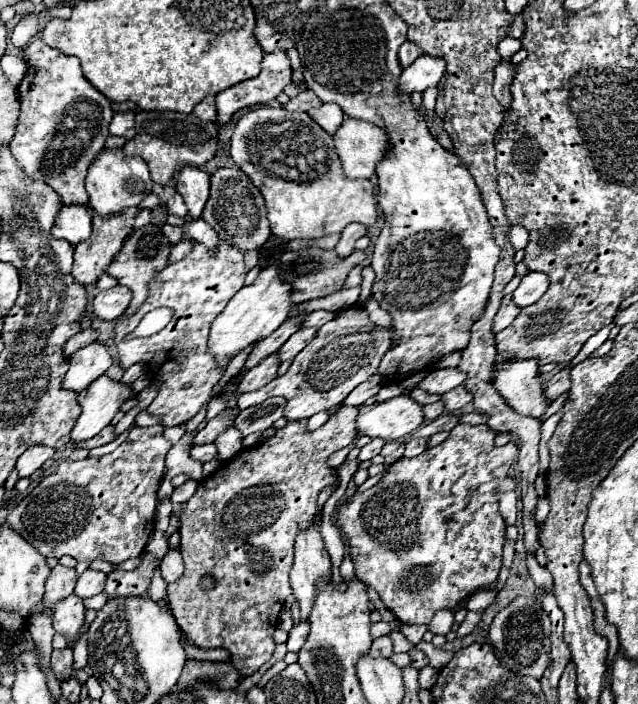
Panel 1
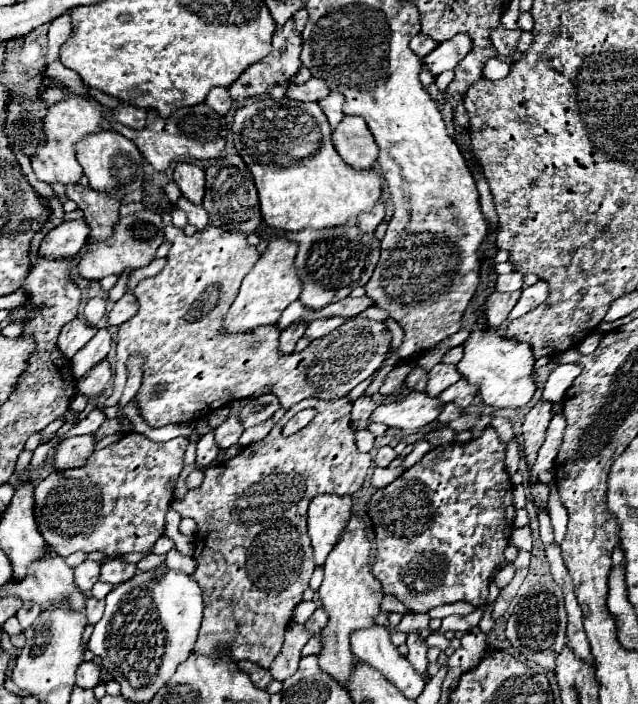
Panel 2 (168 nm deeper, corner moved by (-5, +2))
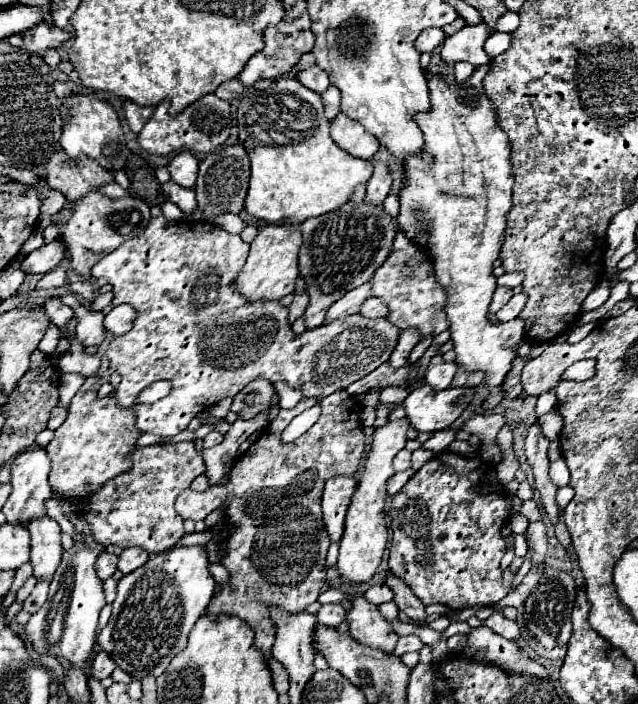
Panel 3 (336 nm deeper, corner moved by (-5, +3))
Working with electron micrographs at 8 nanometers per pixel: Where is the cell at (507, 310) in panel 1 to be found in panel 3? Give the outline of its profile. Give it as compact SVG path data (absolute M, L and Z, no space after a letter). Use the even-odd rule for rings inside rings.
M496 288L494 298L492 298L492 304L490 304L490 314L496 314L502 306L506 306L512 296L514 296L512 288Z

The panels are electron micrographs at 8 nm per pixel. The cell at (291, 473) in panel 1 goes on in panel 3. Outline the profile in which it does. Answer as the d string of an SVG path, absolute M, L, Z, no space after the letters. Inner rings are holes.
M338 390L330 396L326 396L320 406L322 414L318 422L304 432L298 440L290 444L280 442L282 430L290 424L294 416L314 406L314 398L302 398L296 408L292 410L280 410L278 418L268 424L258 440L234 462L234 466L228 472L228 480L210 484L204 492L184 490L174 508L184 520L204 520L210 512L224 508L224 514L228 522L234 526L234 530L226 536L226 556L222 556L222 566L228 570L230 580L226 584L218 584L218 590L214 592L206 614L210 620L224 616L238 616L242 618L252 630L254 630L254 646L268 658L272 652L272 644L276 640L276 624L270 620L272 608L282 608L284 612L304 612L304 608L318 600L320 588L326 580L326 552L330 546L330 538L326 534L326 528L322 524L322 512L320 512L320 496L326 480L334 476L350 476L354 478L364 454L364 432L360 424L360 402L356 402L346 390Z

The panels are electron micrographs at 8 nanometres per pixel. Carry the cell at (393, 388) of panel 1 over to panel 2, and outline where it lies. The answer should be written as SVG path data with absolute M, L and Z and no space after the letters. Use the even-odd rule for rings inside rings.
M438 363L430 369L430 381L428 381L428 387L426 387L426 393L430 397L438 397L446 387L454 385L460 377L458 377L458 371L454 369L454 365L446 365L446 363Z

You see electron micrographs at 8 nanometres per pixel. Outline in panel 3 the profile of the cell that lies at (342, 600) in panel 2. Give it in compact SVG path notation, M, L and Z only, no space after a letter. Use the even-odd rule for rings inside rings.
M404 418L404 420L388 422L386 426L376 428L376 432L374 432L372 448L366 458L364 476L360 478L358 490L352 496L352 502L350 502L350 508L346 514L344 534L340 540L340 550L338 550L336 570L338 570L338 578L344 584L368 584L382 562L382 554L384 554L384 548L388 542L388 530L386 530L386 522L384 522L386 480L394 474L392 458L404 448L408 426L410 426L410 422Z

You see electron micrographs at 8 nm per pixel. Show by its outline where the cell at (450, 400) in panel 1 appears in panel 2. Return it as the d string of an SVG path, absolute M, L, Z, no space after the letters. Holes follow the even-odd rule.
M460 379L454 385L450 385L444 393L440 393L440 401L456 403L460 409L466 409L476 397L476 393L478 393L478 385L470 385L466 379Z

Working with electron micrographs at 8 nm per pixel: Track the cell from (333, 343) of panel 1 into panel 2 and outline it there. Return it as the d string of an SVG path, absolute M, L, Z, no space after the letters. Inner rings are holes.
M174 225L164 227L164 241L170 243L170 251L166 255L166 267L144 281L138 283L134 295L140 303L138 313L126 321L118 329L116 341L116 369L114 369L114 393L108 397L106 407L118 405L122 389L126 385L126 359L132 353L142 353L146 359L142 385L136 393L136 403L142 419L150 423L150 427L164 427L170 423L188 423L198 421L210 411L216 411L232 401L250 397L260 387L272 387L274 395L278 397L284 409L290 409L298 401L306 397L318 399L340 399L346 397L350 389L354 389L364 379L372 377L384 355L390 349L390 331L384 323L370 321L370 319L348 319L344 325L334 329L332 333L314 339L304 351L280 355L278 353L278 325L256 327L248 333L234 333L228 335L222 329L222 319L235 300L242 279L248 269L258 261L260 253L256 247L248 245L244 233L230 233L222 231L214 225L206 225L206 229L196 231L194 235L186 235L182 229ZM164 385L166 389L154 395L154 387Z

